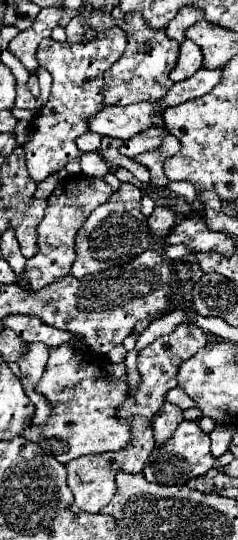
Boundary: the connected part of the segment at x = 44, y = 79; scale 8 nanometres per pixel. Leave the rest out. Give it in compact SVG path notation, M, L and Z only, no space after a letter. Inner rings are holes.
M39 67L37 69L37 77L39 77L39 85L41 85L41 95L39 95L39 99L37 99L37 107L41 107L45 101L47 101L47 97L49 97L49 89L51 89L51 75L47 73L47 69L43 69L43 67Z

